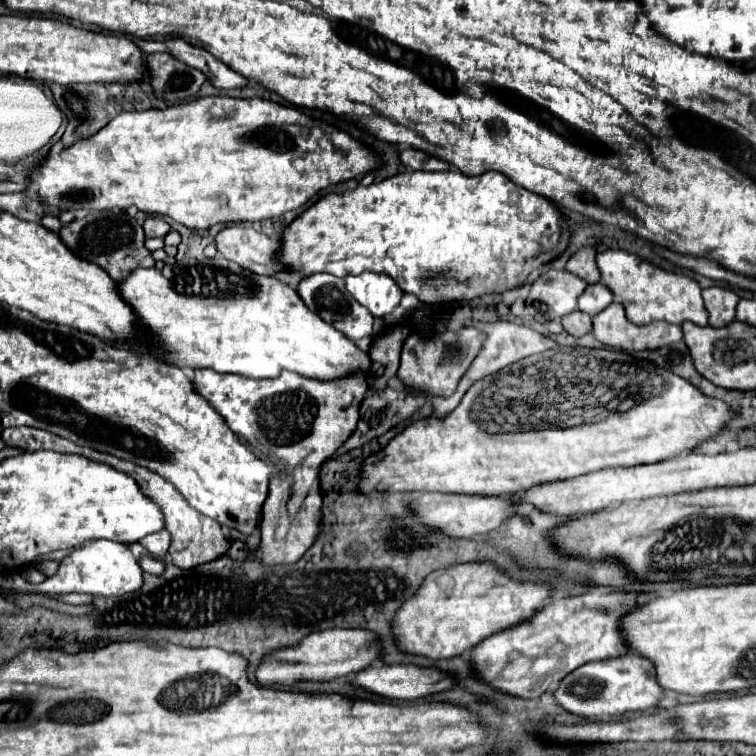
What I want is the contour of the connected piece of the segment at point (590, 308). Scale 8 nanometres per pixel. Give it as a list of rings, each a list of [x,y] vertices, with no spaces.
[[[597,282],[597,284],[589,284],[585,292],[579,296],[579,310],[589,316],[595,316],[611,302],[613,302],[613,292],[603,282]]]

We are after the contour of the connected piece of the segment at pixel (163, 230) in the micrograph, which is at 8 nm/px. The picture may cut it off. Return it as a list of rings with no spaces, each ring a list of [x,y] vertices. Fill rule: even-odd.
[[[149,216],[145,222],[143,222],[143,230],[145,230],[145,236],[147,238],[157,238],[157,236],[165,236],[167,232],[169,232],[169,224],[163,220],[163,218],[159,218],[159,216]]]

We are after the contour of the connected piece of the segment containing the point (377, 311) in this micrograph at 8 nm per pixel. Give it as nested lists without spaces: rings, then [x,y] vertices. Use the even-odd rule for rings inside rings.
[[[377,272],[347,276],[345,286],[359,304],[371,310],[375,318],[391,314],[399,306],[403,296],[395,280],[391,280],[387,274],[377,274]]]

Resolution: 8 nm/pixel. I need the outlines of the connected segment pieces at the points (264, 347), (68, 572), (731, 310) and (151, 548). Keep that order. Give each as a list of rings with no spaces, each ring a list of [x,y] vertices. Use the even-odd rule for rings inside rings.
[[[221,254],[201,262],[195,258],[183,258],[163,270],[137,268],[129,280],[117,282],[117,290],[121,298],[129,302],[137,316],[137,324],[141,324],[141,330],[145,332],[141,348],[133,350],[179,368],[213,368],[217,372],[241,374],[247,378],[277,378],[281,370],[291,370],[319,380],[339,378],[355,372],[357,368],[365,372],[371,370],[371,358],[331,324],[311,312],[289,284],[275,276],[259,276],[249,270],[241,270]]]
[[[97,540],[91,542],[69,556],[65,556],[59,564],[59,570],[53,578],[45,580],[43,584],[31,586],[25,582],[27,590],[31,592],[47,592],[47,594],[69,594],[69,592],[81,592],[81,594],[101,594],[101,596],[121,596],[127,592],[135,592],[141,588],[143,570],[139,568],[135,556],[131,554],[129,546],[117,544],[111,540]]]
[[[711,286],[703,290],[703,304],[705,304],[705,310],[709,312],[709,326],[721,328],[733,322],[737,302],[739,302],[739,296],[729,288]]]
[[[161,530],[159,534],[151,534],[151,536],[145,536],[139,540],[139,544],[143,544],[143,548],[147,552],[151,552],[153,556],[157,558],[165,558],[167,554],[167,548],[169,548],[169,534],[165,530]]]

